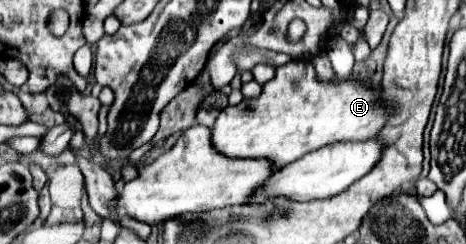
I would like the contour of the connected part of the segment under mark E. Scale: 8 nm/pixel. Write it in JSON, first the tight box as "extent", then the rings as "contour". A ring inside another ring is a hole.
{"extent":[213,60,395,168],"contour":[[[291,60],[277,68],[275,78],[263,86],[259,98],[227,106],[219,114],[213,126],[213,144],[225,156],[271,158],[283,168],[325,144],[373,138],[393,114],[395,110],[385,100],[381,86],[375,90],[373,82],[353,78],[325,82],[317,78],[311,62]]]}

